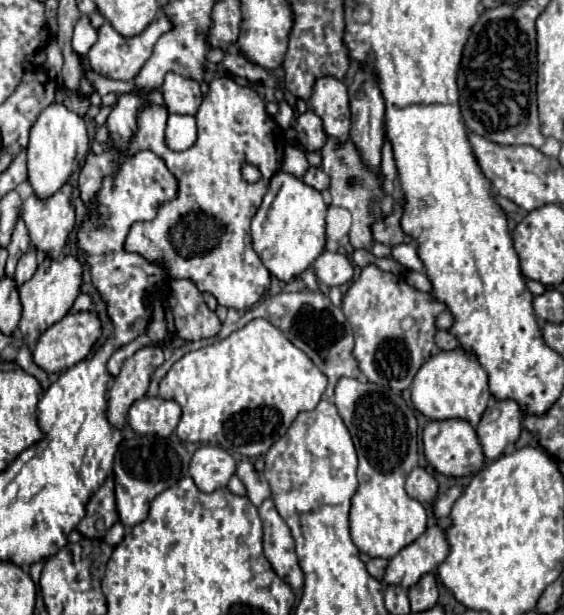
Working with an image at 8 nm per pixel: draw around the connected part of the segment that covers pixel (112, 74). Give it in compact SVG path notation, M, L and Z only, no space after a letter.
M160 14L142 34L138 34L138 36L134 36L134 38L124 38L124 36L120 36L120 34L110 26L110 22L104 22L104 26L98 30L98 42L96 42L96 44L90 48L90 52L88 52L88 62L90 62L92 70L98 72L100 76L106 76L106 78L112 78L112 80L124 80L124 82L128 82L128 80L132 80L132 78L140 72L140 68L144 66L144 62L150 58L156 40L158 40L164 32L168 32L170 28L172 28L170 20L168 20L164 14Z

